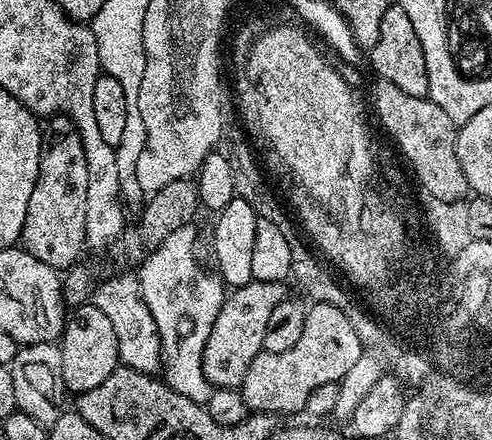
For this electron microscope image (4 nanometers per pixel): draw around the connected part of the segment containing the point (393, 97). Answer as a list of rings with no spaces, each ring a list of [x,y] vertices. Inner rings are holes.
[[[377,78],[375,82],[372,99],[376,102],[376,115],[385,133],[396,142],[397,149],[412,166],[421,189],[440,203],[456,203],[464,198],[467,200],[470,188],[466,173],[462,171],[462,161],[458,159],[457,123],[446,113],[446,109],[442,109],[432,99],[410,97],[410,93],[402,93],[398,85],[385,79]]]

